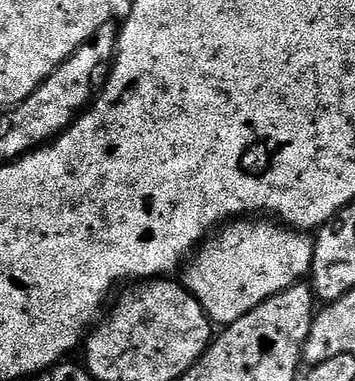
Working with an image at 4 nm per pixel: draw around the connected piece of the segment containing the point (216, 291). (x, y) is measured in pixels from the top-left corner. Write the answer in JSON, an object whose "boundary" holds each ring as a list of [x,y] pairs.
{"boundary":[[[236,219],[225,224],[199,246],[198,252],[187,262],[188,270],[187,265],[183,270],[182,284],[196,296],[213,326],[232,325],[242,319],[242,315],[254,311],[258,303],[278,295],[278,291],[301,284],[312,272],[315,250],[316,242],[307,232],[289,229],[287,225],[272,219]]]}

